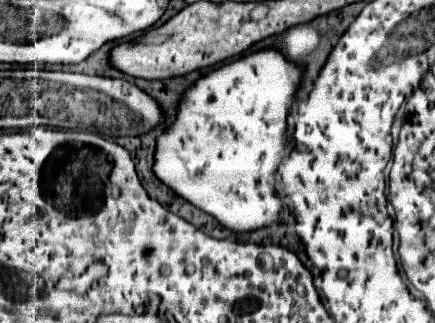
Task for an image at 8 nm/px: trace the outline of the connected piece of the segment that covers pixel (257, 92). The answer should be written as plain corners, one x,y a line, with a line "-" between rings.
259,50
197,80
179,102
175,124
171,124
169,130
157,140
153,166
157,178
197,208
215,216
221,224
227,224
231,230
245,232
277,222
283,200
275,194
273,174
283,158
283,134
299,78
301,68
287,64
279,50

